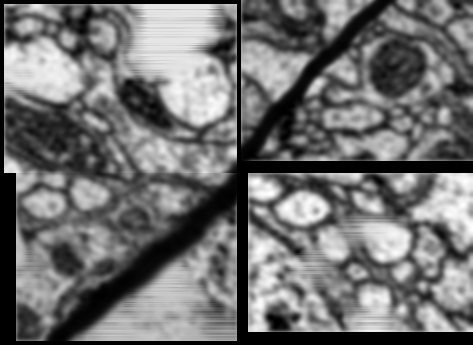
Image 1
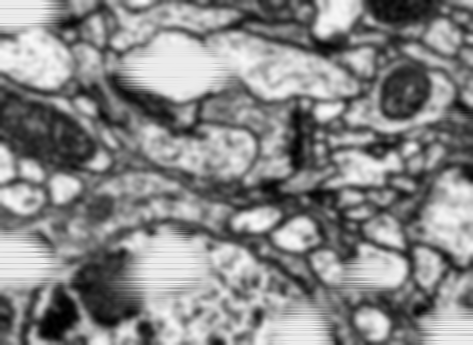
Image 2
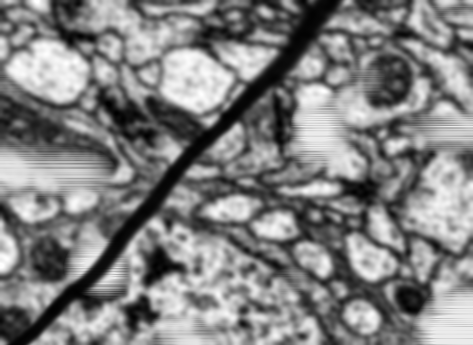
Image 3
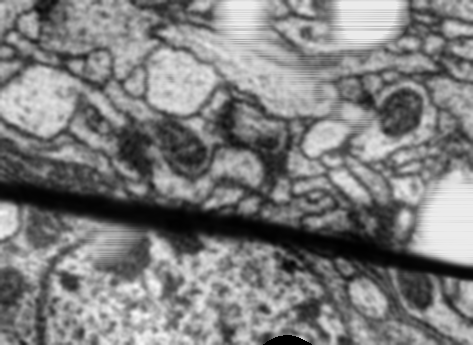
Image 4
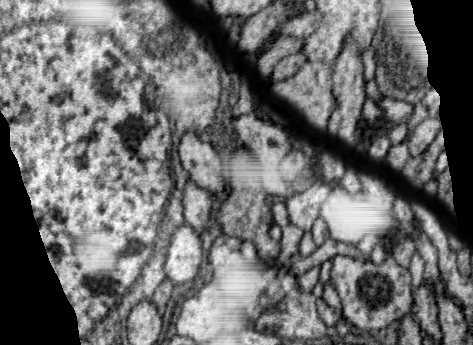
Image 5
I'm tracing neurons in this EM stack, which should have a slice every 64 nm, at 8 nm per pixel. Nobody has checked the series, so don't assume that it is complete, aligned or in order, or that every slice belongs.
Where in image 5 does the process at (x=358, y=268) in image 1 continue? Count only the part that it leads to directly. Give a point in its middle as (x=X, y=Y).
(x=159, y=300)

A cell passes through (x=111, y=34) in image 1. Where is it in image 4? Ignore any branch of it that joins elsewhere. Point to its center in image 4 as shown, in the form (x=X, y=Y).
(x=99, y=64)

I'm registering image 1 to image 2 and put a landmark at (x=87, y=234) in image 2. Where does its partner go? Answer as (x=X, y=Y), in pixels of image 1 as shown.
(x=122, y=250)

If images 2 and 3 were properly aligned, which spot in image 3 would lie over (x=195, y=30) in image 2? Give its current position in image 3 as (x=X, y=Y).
(x=213, y=45)

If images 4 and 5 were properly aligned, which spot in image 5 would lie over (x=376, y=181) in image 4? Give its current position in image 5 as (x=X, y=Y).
(x=310, y=288)

